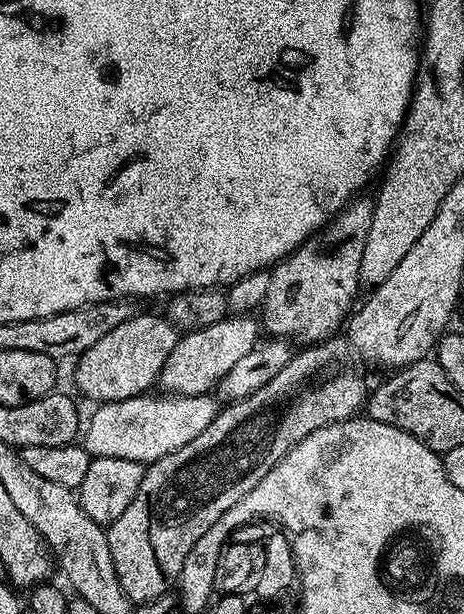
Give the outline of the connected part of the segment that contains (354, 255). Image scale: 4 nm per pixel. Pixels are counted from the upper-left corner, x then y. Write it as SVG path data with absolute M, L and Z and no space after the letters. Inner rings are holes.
M360 201L349 202L323 230L271 267L270 292L262 307L262 326L269 335L300 344L320 344L345 325L348 305L361 289L362 248L366 248L372 219L373 203Z

